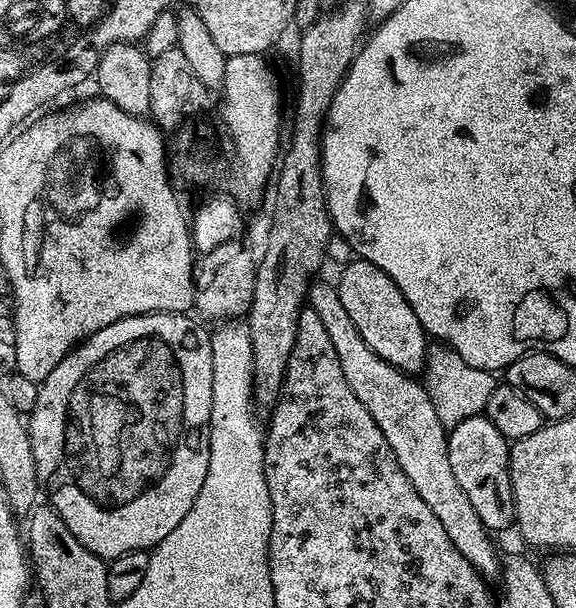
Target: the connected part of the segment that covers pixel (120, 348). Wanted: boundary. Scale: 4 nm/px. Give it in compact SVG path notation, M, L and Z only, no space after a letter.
M155 311L149 315L131 315L125 319L106 325L106 329L98 329L83 343L76 344L54 369L50 369L50 377L38 384L38 397L34 409L27 416L28 436L34 449L36 474L40 476L43 486L52 494L50 506L54 508L70 525L70 533L90 549L90 553L99 555L105 561L122 557L122 553L131 551L148 551L166 537L166 533L178 529L178 521L190 513L190 505L202 490L202 481L206 481L206 473L210 465L210 413L212 412L212 336L203 331L198 324L184 313L175 311Z

